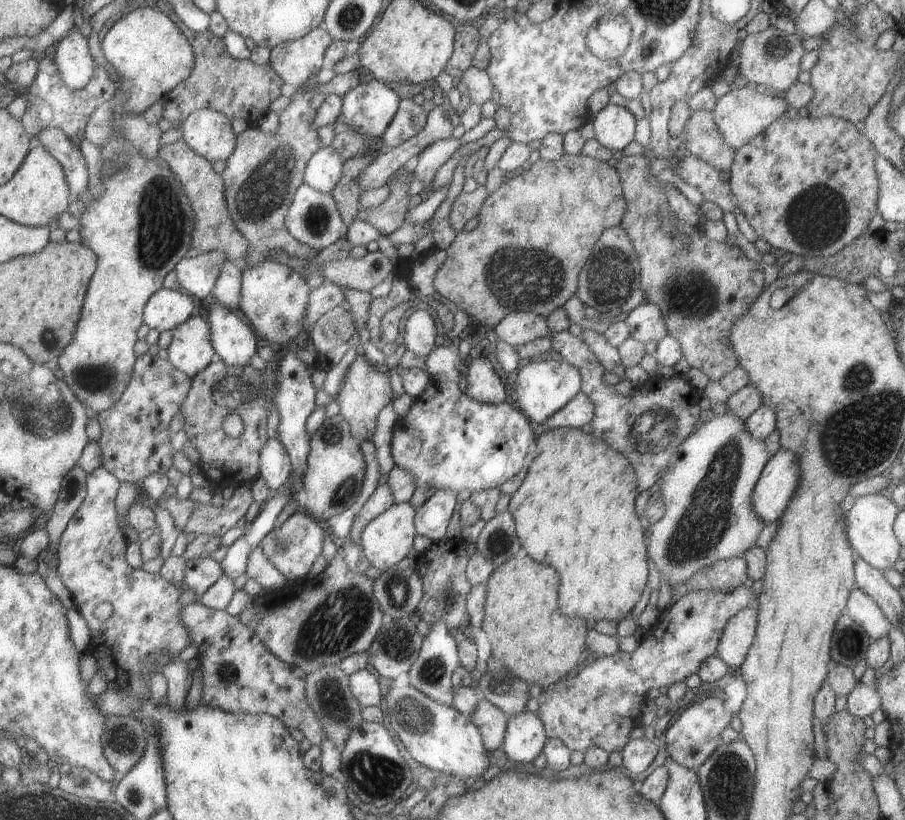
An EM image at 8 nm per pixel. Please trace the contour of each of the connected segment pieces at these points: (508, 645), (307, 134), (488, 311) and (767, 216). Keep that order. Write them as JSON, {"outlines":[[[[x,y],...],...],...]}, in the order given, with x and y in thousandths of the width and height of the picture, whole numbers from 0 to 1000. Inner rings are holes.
{"outlines":[[[[579,674],[564,685],[549,691],[540,710],[536,768],[546,785],[546,801],[552,811],[558,810],[577,829],[600,839],[613,835],[628,826],[630,820],[649,801],[651,771],[648,756],[628,754],[619,741],[619,698],[612,690],[597,688]]],[[[345,93],[334,107],[327,110],[322,127],[312,135],[309,159],[305,163],[296,163],[284,151],[274,154],[264,163],[262,184],[252,196],[252,205],[246,212],[252,229],[252,246],[263,278],[274,288],[274,295],[278,300],[274,312],[275,327],[290,322],[301,307],[307,305],[316,305],[318,310],[336,317],[349,315],[354,310],[354,305],[334,298],[317,274],[329,233],[338,223],[341,198],[358,179],[349,156],[349,149],[354,146],[352,133],[345,132],[345,118],[354,102],[356,101],[351,100],[350,93]]],[[[627,185],[625,190],[621,190],[621,195],[617,198],[597,193],[589,200],[588,205],[579,210],[569,211],[568,216],[559,222],[555,229],[548,232],[546,237],[541,237],[539,244],[537,244],[536,254],[533,254],[533,259],[529,261],[529,274],[523,282],[506,284],[503,294],[495,302],[497,315],[493,317],[483,334],[482,349],[490,361],[516,378],[527,395],[538,396],[540,401],[547,401],[566,380],[590,380],[607,387],[617,376],[627,373],[628,367],[638,361],[642,346],[642,334],[648,322],[651,321],[654,302],[656,302],[663,287],[669,280],[683,276],[687,271],[694,254],[695,250],[691,243],[686,212],[680,204],[674,202],[671,196],[659,195],[644,185],[638,189],[631,189]]],[[[869,140],[859,144],[846,159],[838,162],[833,168],[821,176],[814,184],[811,198],[806,207],[809,234],[811,235],[815,254],[827,267],[829,276],[843,290],[853,304],[860,304],[869,312],[916,313],[930,305],[936,298],[944,295],[959,280],[959,273],[970,261],[971,217],[968,209],[968,187],[966,176],[952,163],[945,150],[926,144],[926,141],[908,141],[908,144],[871,144]]]]}

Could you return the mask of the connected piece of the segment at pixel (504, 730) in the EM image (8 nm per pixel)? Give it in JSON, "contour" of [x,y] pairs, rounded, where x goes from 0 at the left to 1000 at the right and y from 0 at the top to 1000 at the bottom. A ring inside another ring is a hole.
{"contour":[[[530,844],[530,849],[533,849],[530,861],[528,861],[528,866],[522,877],[533,889],[537,912],[540,912],[544,918],[546,915],[558,910],[562,891],[562,878],[559,876],[559,867],[546,856],[541,856],[535,844]]]}

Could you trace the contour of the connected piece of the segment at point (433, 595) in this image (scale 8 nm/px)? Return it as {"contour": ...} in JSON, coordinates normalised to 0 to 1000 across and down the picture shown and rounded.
{"contour":[[[514,655],[480,660],[477,668],[464,676],[461,691],[470,710],[471,727],[464,732],[462,749],[473,761],[484,761],[488,756],[495,759],[499,773],[508,785],[510,810],[519,818],[528,815],[528,802],[531,802],[527,779],[523,780],[515,773],[515,766],[523,763],[518,743],[518,729],[523,721],[523,712],[517,702],[519,676],[515,671]]]}

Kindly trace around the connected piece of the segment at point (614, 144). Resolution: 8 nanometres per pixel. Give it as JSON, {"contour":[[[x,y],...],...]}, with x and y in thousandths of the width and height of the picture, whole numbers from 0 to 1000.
{"contour":[[[672,127],[655,143],[654,149],[656,168],[678,185],[688,183],[701,171],[703,141],[690,129]]]}

